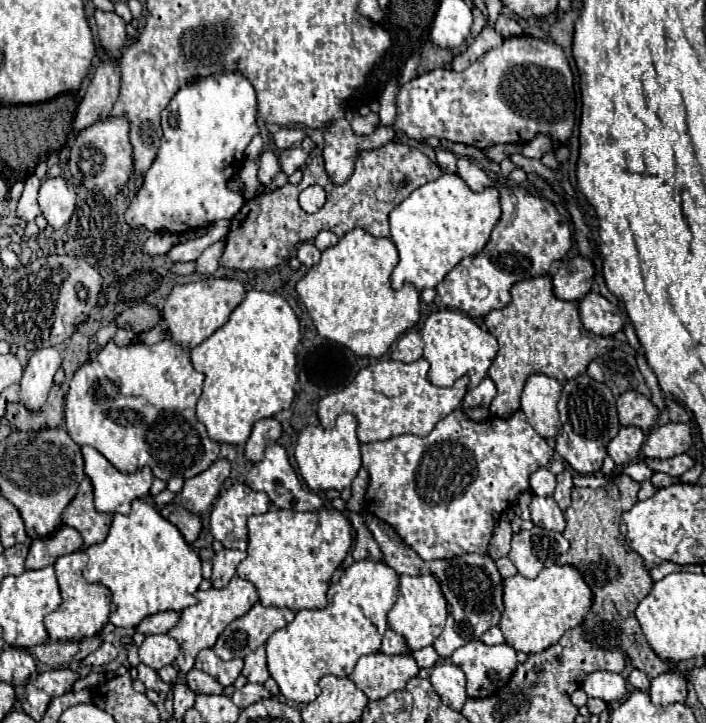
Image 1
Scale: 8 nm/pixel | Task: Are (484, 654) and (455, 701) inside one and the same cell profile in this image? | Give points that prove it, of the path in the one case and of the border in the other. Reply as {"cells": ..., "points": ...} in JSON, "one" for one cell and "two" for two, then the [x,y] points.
{"cells":"two","points":[[450,660],[454,665],[456,665],[457,668],[462,669],[464,675],[466,676],[466,693],[468,694],[468,697]]}

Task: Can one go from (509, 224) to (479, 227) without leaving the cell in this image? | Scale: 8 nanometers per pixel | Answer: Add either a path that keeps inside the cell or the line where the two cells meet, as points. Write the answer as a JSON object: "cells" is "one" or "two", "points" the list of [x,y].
{"cells":"two","points":[[449,273],[462,259],[481,253],[486,243],[488,243],[490,235],[501,217],[500,188],[498,185]]}

